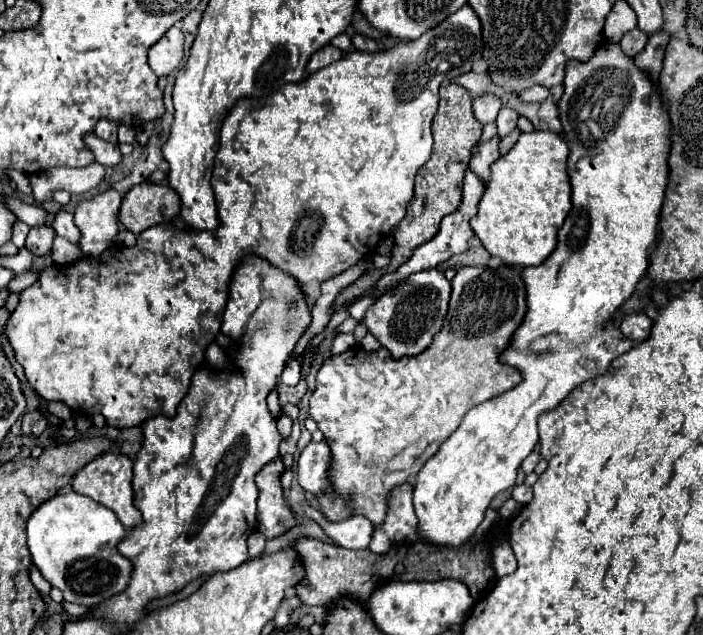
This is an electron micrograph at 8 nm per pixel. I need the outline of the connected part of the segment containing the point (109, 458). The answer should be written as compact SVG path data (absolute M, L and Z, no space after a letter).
M104 452L98 458L94 458L92 462L88 462L82 470L78 470L78 474L72 480L72 490L82 494L82 496L90 496L94 502L110 508L118 520L124 524L124 528L132 528L136 524L140 524L142 514L136 510L134 506L134 498L132 498L132 458L124 456L124 454L114 454L114 452Z

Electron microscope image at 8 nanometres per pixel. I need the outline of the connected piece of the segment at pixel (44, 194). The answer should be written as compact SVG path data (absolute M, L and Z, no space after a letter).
M98 162L84 168L50 168L30 174L30 186L38 202L50 198L54 190L66 190L70 194L84 194L96 188L104 178L104 166Z

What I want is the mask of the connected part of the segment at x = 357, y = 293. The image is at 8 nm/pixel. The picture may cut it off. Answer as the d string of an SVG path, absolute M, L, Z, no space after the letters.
M452 82L452 84L446 84L440 88L440 108L432 122L432 134L434 134L434 152L432 152L430 160L418 170L414 198L408 204L408 212L406 212L404 220L394 228L394 248L392 248L390 264L384 270L372 270L372 272L362 274L352 286L348 286L336 298L334 310L340 310L350 298L360 298L364 292L368 292L372 288L372 284L376 284L376 280L380 276L384 276L386 272L394 272L398 266L402 266L412 256L416 246L434 238L434 234L440 228L440 220L446 214L456 212L456 208L460 204L460 196L462 196L462 184L464 184L470 152L482 134L482 124L478 124L472 114L472 98L468 96L468 92L462 86Z

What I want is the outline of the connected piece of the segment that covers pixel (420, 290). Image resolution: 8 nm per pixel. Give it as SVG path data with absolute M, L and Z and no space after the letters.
M436 268L416 272L414 276L402 280L398 286L380 296L380 300L376 300L368 308L364 324L378 338L378 342L390 350L394 358L416 356L430 346L434 334L442 328L442 320L448 312L450 290L452 288L444 272Z

